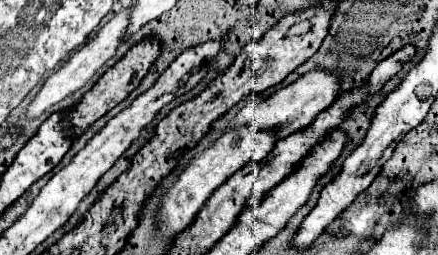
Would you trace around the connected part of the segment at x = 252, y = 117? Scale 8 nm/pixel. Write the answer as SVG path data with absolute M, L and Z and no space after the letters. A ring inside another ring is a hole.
M316 69L314 73L306 73L306 77L300 77L292 85L278 89L268 99L258 101L258 103L254 103L254 101L248 103L228 123L228 127L250 127L254 131L270 131L270 133L276 133L278 139L284 139L284 137L304 129L306 125L310 125L318 113L322 113L324 109L328 109L332 105L336 93L338 93L338 77Z

